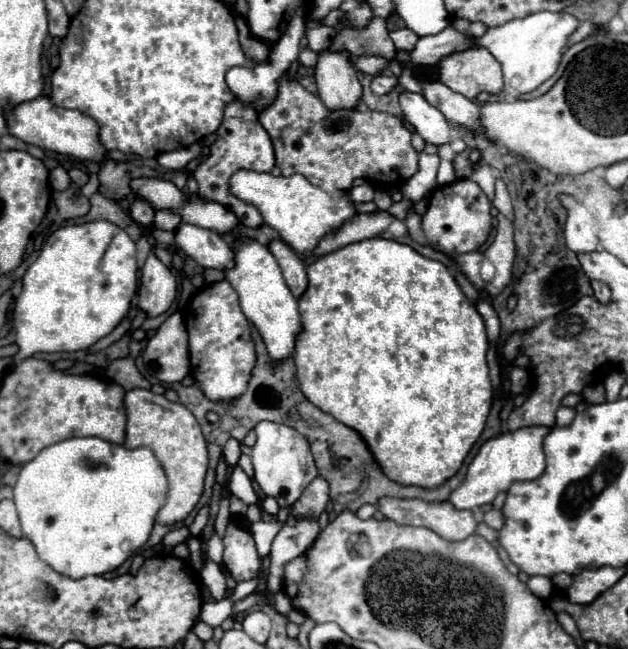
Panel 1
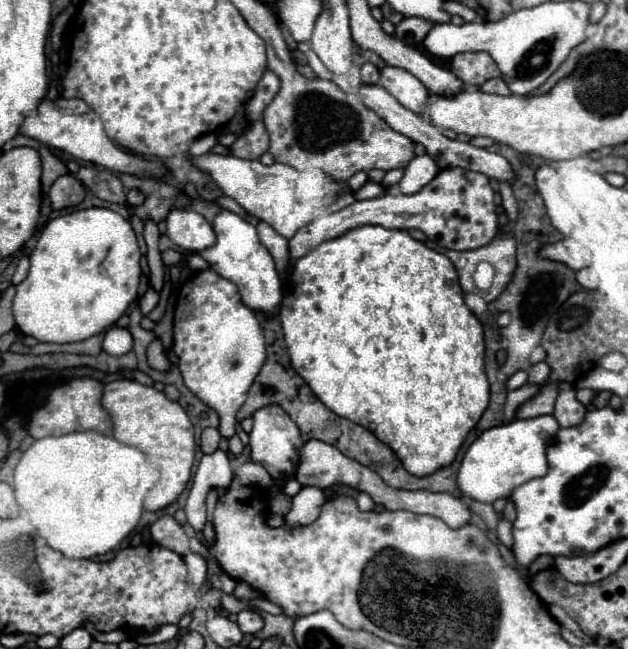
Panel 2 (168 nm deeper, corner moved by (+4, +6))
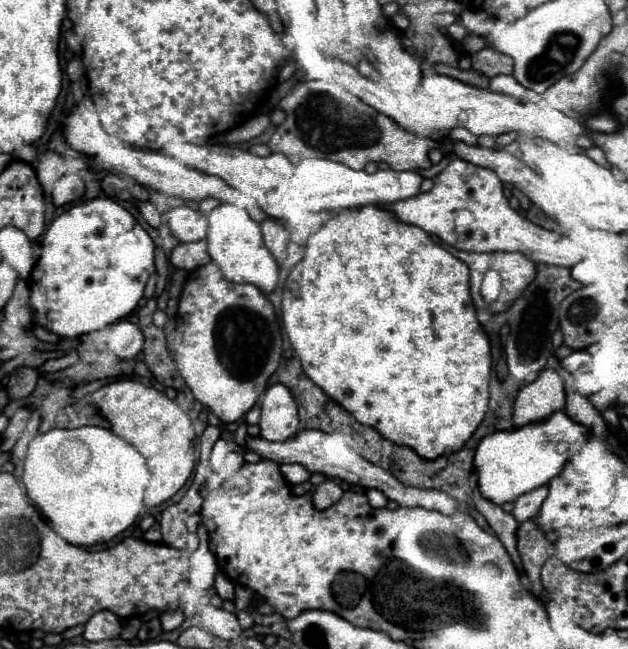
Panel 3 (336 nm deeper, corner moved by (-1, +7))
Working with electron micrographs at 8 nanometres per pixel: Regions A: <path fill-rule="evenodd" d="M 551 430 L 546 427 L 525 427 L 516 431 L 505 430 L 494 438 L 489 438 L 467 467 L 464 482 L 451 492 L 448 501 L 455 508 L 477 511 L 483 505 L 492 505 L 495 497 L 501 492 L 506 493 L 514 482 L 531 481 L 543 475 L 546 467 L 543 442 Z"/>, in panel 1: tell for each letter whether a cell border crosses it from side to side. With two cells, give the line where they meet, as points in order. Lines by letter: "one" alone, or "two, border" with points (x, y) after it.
A: one

